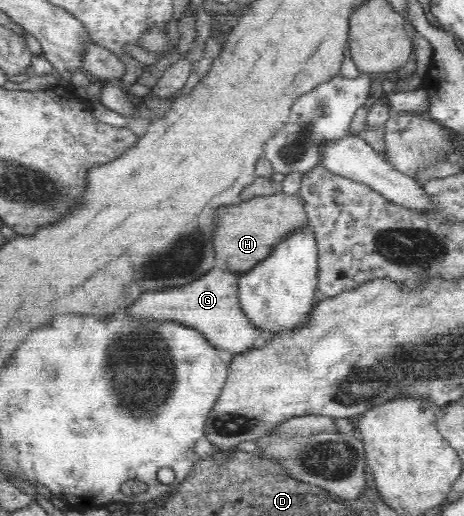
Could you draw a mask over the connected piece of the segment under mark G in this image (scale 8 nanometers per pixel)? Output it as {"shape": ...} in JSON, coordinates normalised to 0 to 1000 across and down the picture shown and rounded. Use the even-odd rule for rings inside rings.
{"shape":[[[474,514],[397,558],[315,568],[302,576],[293,595],[267,605],[291,614],[336,614],[351,622],[379,622],[429,641],[461,676],[485,676],[511,688],[560,653],[560,645],[543,640],[517,605],[517,591],[511,589],[511,541],[511,529],[496,529]]]}

